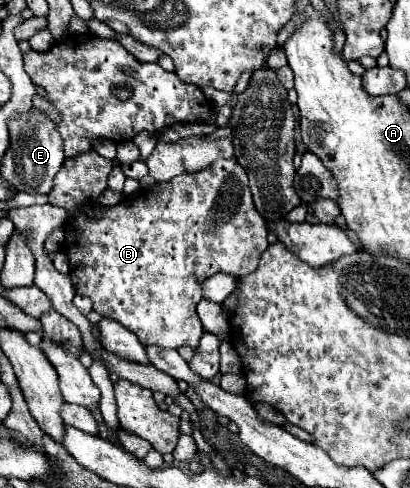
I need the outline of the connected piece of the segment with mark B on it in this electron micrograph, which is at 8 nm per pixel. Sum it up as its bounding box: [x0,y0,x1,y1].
[49,153,269,349]

